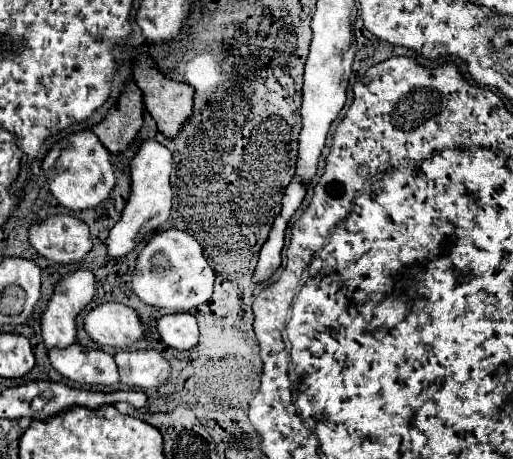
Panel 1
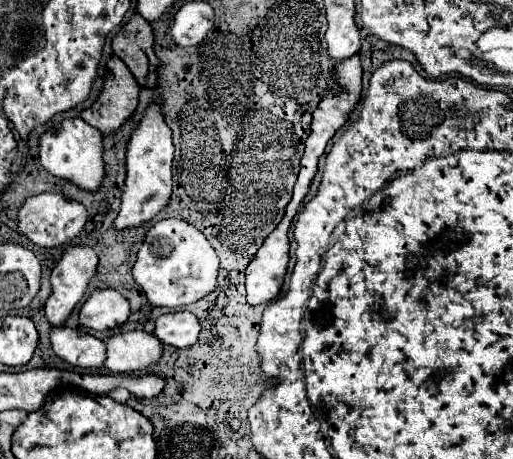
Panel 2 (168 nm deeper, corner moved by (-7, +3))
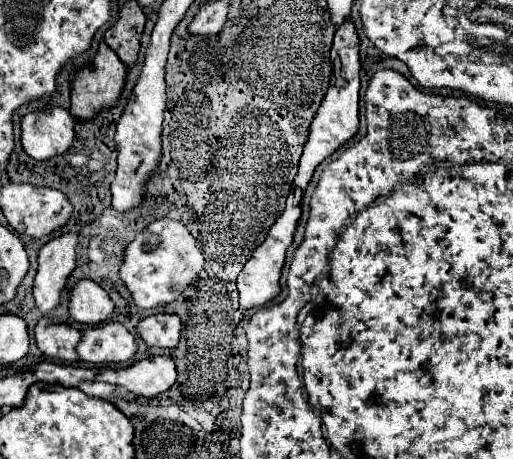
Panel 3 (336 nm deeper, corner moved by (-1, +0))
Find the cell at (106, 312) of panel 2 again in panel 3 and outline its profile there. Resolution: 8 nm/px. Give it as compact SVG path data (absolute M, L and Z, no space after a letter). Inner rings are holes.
M82 278L70 290L68 310L76 322L96 326L112 314L114 304L104 288L100 288L94 280Z

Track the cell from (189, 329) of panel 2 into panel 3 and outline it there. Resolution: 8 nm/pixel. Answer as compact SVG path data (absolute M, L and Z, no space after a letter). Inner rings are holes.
M154 314L140 320L136 330L152 348L174 348L180 340L180 318L176 314Z

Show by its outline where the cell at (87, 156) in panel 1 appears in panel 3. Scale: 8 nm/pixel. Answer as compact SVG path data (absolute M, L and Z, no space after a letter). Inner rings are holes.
M52 106L50 110L42 110L38 112L30 112L22 118L22 136L20 136L20 142L22 142L22 148L28 156L32 156L34 160L48 160L52 158L54 154L64 154L70 144L74 140L74 120L70 116L68 110L64 110L62 106Z

